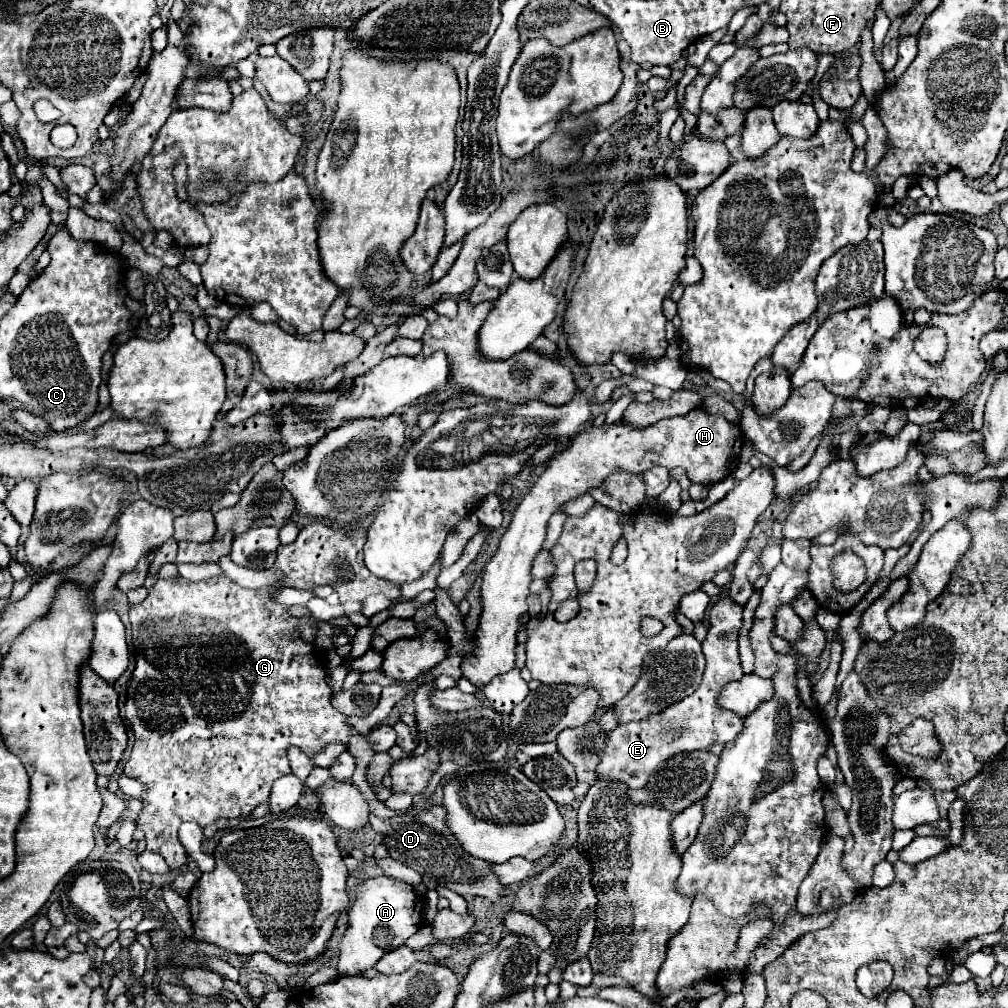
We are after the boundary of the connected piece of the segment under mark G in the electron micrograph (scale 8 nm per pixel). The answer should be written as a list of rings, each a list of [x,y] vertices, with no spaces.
[[[216,576],[202,582],[188,582],[184,578],[176,580],[158,580],[144,602],[130,606],[130,622],[132,622],[132,644],[136,654],[136,670],[128,682],[128,700],[126,700],[126,718],[134,732],[134,748],[132,756],[124,766],[124,774],[130,778],[140,780],[146,786],[146,792],[142,796],[144,808],[140,816],[136,818],[136,826],[144,830],[146,850],[160,854],[172,870],[180,870],[188,864],[188,854],[184,846],[178,840],[178,828],[182,822],[196,822],[198,826],[212,824],[216,818],[246,818],[252,814],[252,810],[270,798],[272,782],[290,774],[290,762],[286,756],[286,750],[290,746],[298,746],[304,754],[314,756],[320,752],[326,744],[342,740],[348,742],[352,734],[358,734],[354,728],[346,726],[346,716],[334,710],[330,704],[332,690],[326,684],[326,666],[316,656],[314,646],[304,642],[300,634],[294,630],[296,624],[302,620],[288,616],[286,606],[272,600],[272,594],[276,590],[248,590],[238,584],[234,584],[226,576]]]

